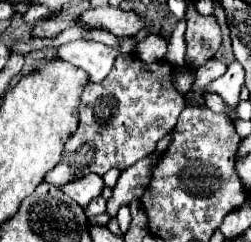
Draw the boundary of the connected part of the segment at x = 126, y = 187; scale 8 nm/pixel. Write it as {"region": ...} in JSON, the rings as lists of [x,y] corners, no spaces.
{"region":[[[142,158],[138,164],[134,164],[134,168],[126,168],[126,172],[120,174],[118,184],[112,188],[112,196],[108,200],[108,214],[110,216],[116,216],[118,208],[124,204],[130,204],[136,196],[138,198],[142,196],[154,164],[156,162],[150,158]]]}

